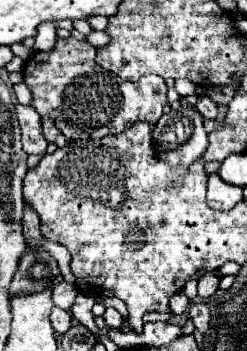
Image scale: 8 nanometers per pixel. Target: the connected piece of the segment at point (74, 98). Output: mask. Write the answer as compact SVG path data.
M75 37L69 39L57 39L55 47L47 53L33 53L23 67L25 85L33 93L33 107L41 117L49 117L55 121L55 127L69 139L69 141L81 141L81 139L101 139L107 135L123 133L131 125L139 121L147 121L149 125L155 125L159 117L163 115L163 107L167 103L167 85L165 79L159 75L145 75L139 81L131 83L121 79L119 75L107 73L105 69L99 69L95 63L97 49L89 45L87 41L77 41Z

